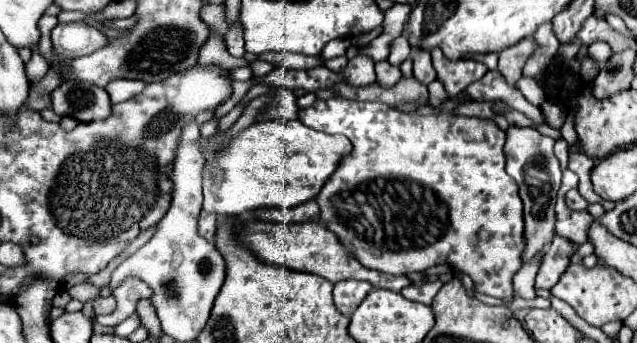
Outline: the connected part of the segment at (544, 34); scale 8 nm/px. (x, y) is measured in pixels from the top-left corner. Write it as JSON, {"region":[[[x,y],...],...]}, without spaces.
{"region":[[[552,22],[542,24],[540,30],[534,34],[534,40],[538,42],[538,50],[530,56],[530,60],[522,68],[522,76],[526,76],[526,78],[536,78],[554,60],[558,48],[560,48],[560,42],[552,30]]]}

